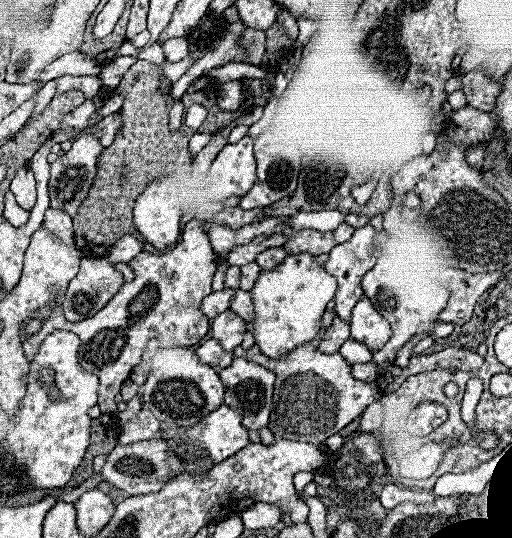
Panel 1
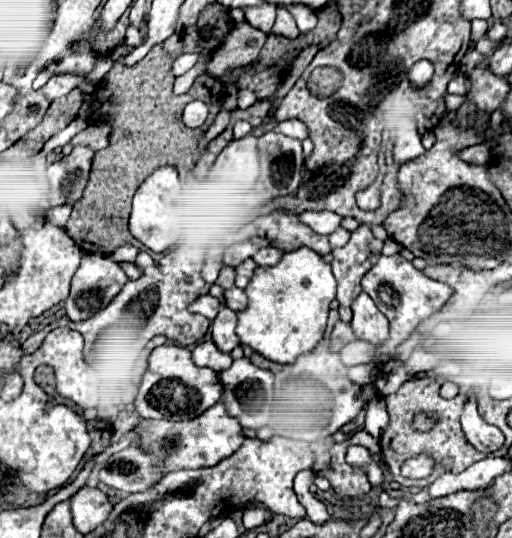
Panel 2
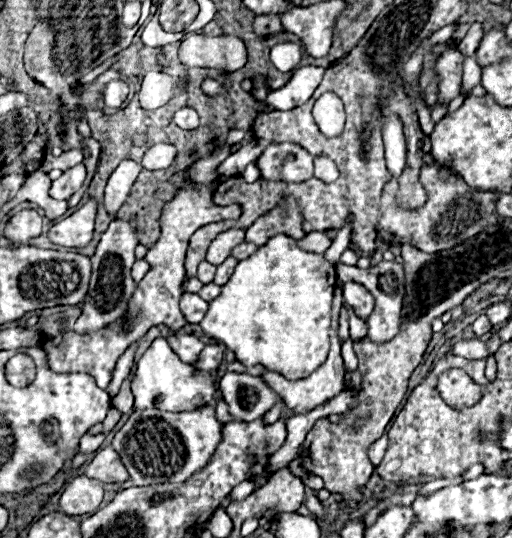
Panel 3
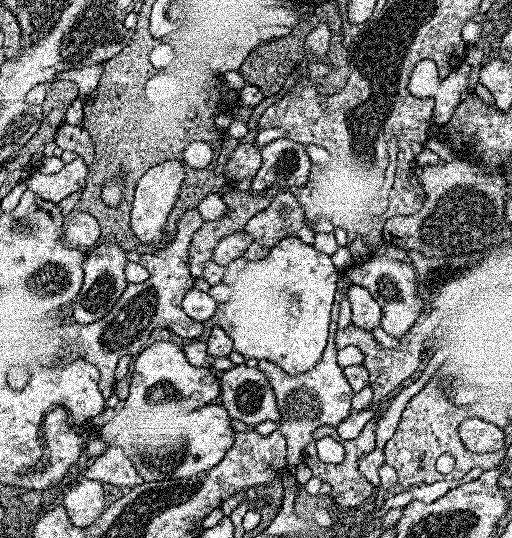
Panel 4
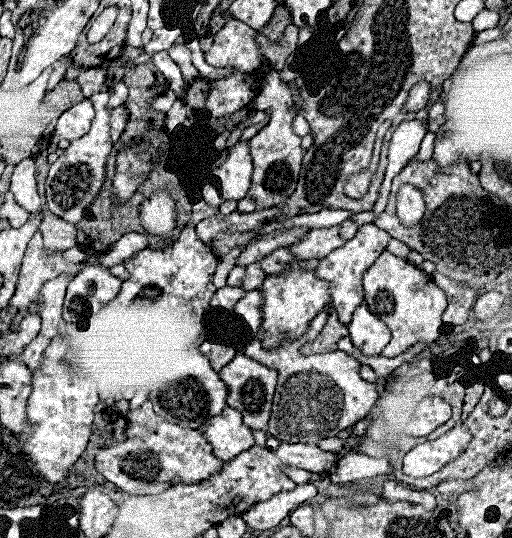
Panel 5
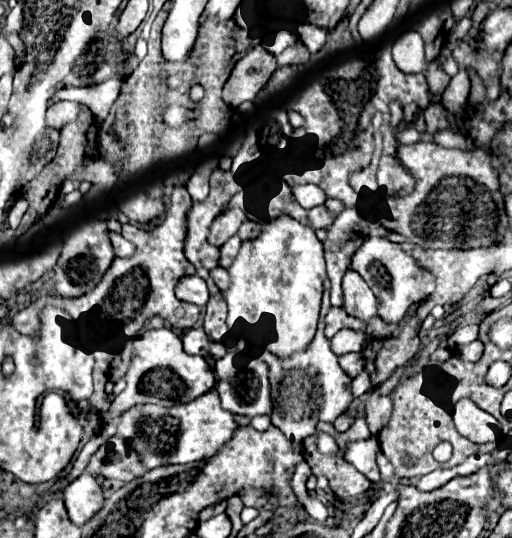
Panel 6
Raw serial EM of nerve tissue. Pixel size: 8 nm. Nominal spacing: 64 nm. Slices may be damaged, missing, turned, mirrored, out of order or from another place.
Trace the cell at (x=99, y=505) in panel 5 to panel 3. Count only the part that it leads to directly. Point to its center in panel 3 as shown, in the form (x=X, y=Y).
(x=85, y=494)

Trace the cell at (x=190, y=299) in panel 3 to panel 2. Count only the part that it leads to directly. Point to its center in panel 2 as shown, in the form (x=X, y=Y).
(x=207, y=306)

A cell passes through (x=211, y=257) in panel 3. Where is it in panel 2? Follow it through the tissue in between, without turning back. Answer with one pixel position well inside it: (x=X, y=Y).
(x=234, y=254)

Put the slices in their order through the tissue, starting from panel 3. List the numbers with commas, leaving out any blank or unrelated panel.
3, 4, 6, 2, 1, 5

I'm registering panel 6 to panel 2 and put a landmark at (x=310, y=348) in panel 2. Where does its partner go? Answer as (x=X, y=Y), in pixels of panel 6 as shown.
(x=302, y=333)

